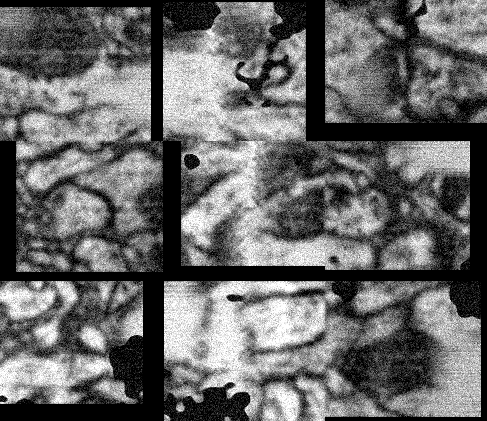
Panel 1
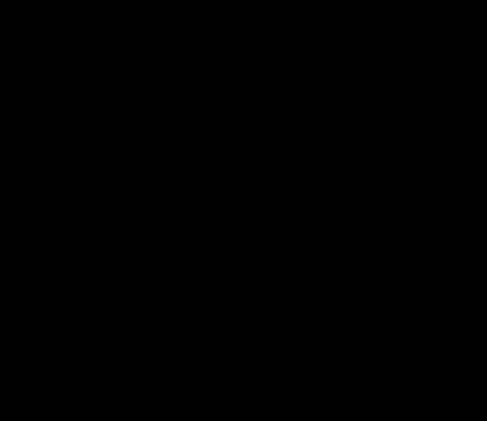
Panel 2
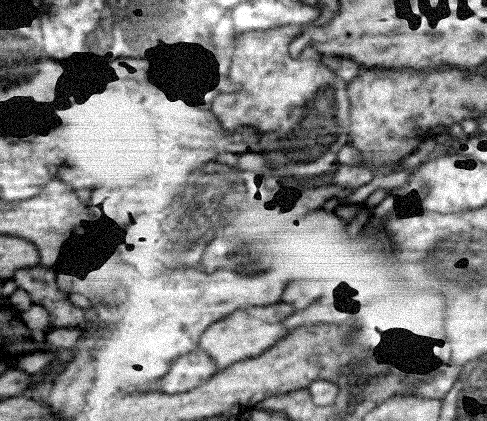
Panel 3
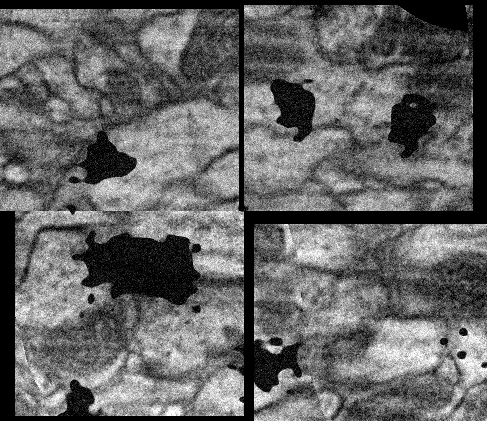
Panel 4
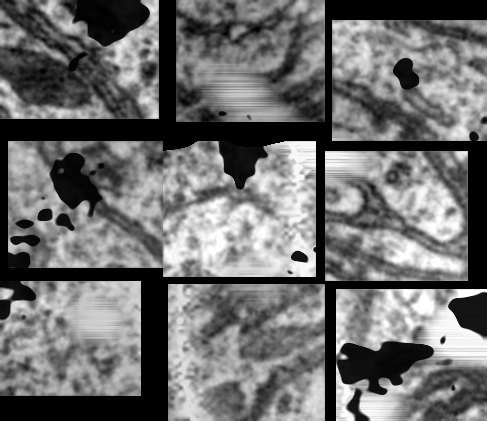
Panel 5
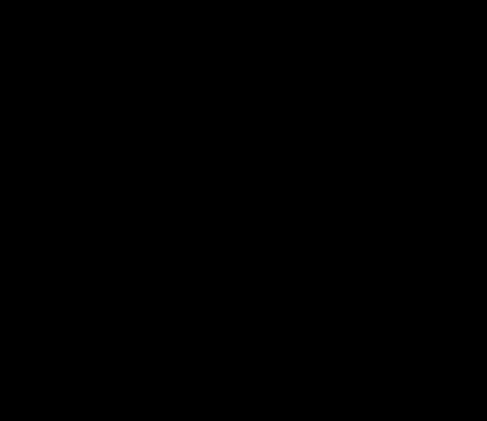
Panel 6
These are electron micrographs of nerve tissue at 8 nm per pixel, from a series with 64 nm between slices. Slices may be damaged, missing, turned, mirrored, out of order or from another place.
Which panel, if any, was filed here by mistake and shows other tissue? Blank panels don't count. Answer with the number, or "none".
5

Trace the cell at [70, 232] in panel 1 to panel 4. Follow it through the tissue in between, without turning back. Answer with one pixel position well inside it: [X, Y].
[12, 46]

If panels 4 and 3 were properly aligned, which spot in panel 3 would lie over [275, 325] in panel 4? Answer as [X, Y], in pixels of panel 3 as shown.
[247, 275]

